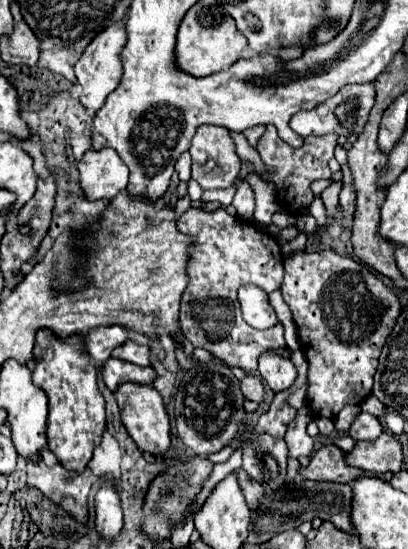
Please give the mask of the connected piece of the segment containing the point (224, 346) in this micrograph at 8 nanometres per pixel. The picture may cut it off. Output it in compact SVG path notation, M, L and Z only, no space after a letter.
M191 208L179 218L177 228L189 230L189 234L197 236L197 244L193 248L193 258L189 264L189 284L181 296L181 332L183 332L183 336L193 346L205 348L207 352L225 360L229 366L239 366L239 368L255 374L257 372L257 356L261 352L286 347L283 326L281 326L281 322L277 322L275 326L271 326L267 330L251 328L241 316L237 290L243 284L255 284L265 294L271 294L273 290L277 290L281 286L281 282L283 282L283 268L281 268L283 254L281 254L277 238L273 234L269 234L267 230L257 230L253 222L245 222L239 216L229 216L225 212L225 208L217 208L213 212L207 212L203 208Z

